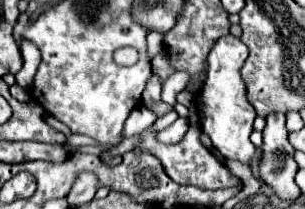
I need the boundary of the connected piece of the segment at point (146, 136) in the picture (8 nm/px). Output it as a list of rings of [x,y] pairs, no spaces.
[[[191,125],[189,131],[185,133],[185,137],[179,143],[175,143],[175,145],[161,145],[161,143],[155,141],[155,133],[153,131],[145,131],[143,133],[143,141],[141,141],[141,145],[137,149],[147,149],[153,155],[157,155],[157,159],[165,167],[165,173],[179,185],[195,185],[199,189],[225,189],[225,187],[241,185],[241,179],[233,177],[231,171],[223,163],[219,163],[215,159],[215,155],[207,147],[203,147],[199,135],[201,135],[201,131]]]

